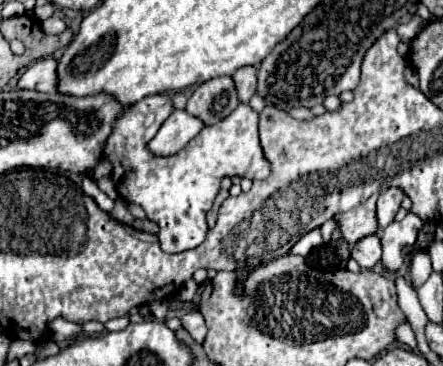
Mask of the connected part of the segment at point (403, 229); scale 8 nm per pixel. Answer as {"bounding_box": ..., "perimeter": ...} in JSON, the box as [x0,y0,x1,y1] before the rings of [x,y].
{"bounding_box":[379,214,423,272],"perimeter":[[[407,214],[401,222],[391,222],[385,230],[379,232],[381,242],[383,242],[383,266],[389,272],[399,272],[405,264],[405,258],[411,254],[415,242],[417,242],[417,234],[423,228],[423,222],[419,216],[415,214]]]}

